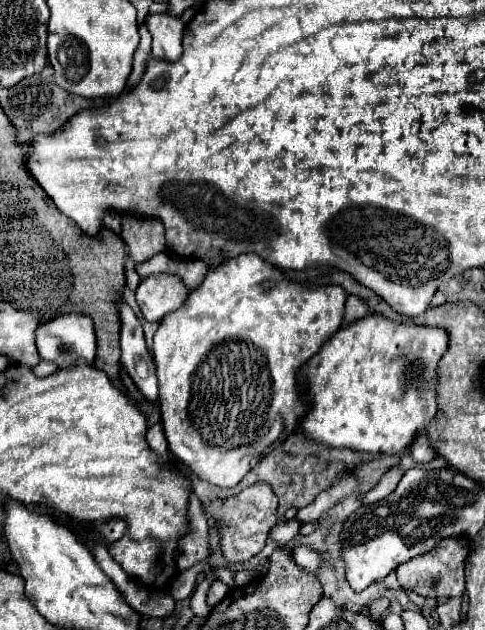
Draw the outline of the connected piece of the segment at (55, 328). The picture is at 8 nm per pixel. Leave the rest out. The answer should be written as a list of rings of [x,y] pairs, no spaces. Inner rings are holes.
[[[78,313],[60,315],[36,331],[38,353],[46,361],[58,363],[58,367],[72,367],[78,357],[94,363],[96,335],[92,319]]]

